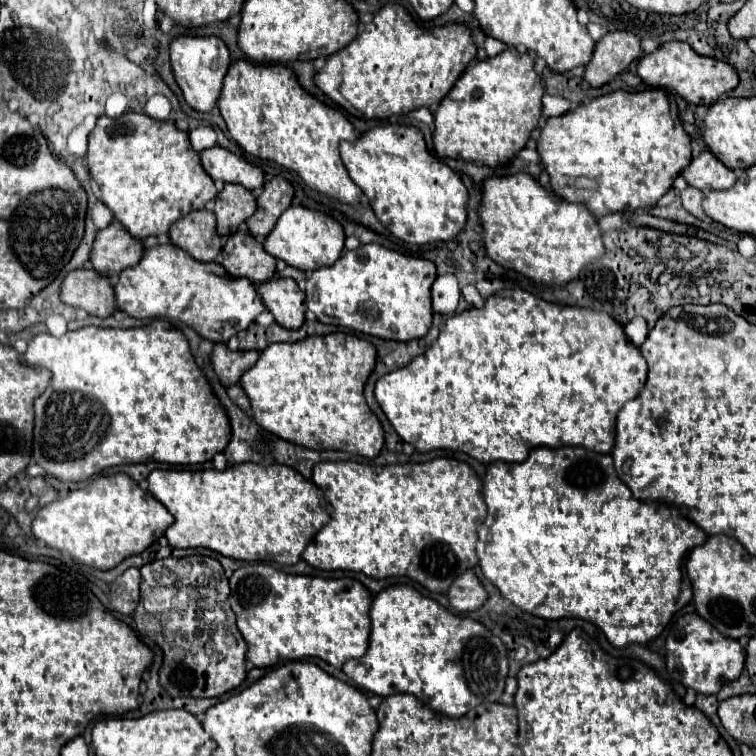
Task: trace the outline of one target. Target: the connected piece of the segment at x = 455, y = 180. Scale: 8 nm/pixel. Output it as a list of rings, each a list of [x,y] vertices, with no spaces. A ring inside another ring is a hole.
[[[384,124],[366,130],[354,142],[340,142],[340,156],[350,178],[362,188],[378,220],[400,240],[410,244],[428,244],[434,240],[452,240],[466,226],[466,202],[468,190],[460,176],[446,166],[426,146],[422,132],[414,126]]]

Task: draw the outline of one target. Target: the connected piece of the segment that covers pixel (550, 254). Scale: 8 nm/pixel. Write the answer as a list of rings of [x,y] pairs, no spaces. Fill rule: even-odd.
[[[526,172],[484,178],[478,218],[484,228],[486,254],[496,264],[524,274],[538,284],[562,286],[576,278],[582,266],[604,254],[602,234],[592,212],[584,204],[572,204],[542,188]]]

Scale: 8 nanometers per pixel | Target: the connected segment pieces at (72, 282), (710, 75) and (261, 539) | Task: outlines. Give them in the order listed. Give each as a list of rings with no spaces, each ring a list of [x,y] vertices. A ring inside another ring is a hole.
[[[78,268],[70,272],[62,284],[60,298],[74,308],[84,308],[86,312],[108,318],[116,310],[114,286],[106,276],[96,272],[94,268]]]
[[[666,42],[654,54],[646,54],[638,62],[638,76],[656,88],[668,88],[678,92],[690,104],[704,104],[712,106],[722,94],[732,92],[738,86],[736,68],[732,68],[724,60],[714,60],[710,56],[700,56],[692,50],[692,46],[684,42]]]
[[[252,462],[236,464],[226,470],[154,470],[148,476],[148,492],[160,500],[174,516],[174,524],[166,530],[166,538],[174,548],[210,548],[222,556],[246,562],[278,562],[292,566],[302,558],[308,542],[328,524],[332,508],[324,492],[302,478],[290,466],[260,466]]]

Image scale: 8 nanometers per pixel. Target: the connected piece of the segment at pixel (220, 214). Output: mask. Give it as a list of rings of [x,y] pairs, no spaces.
[[[226,184],[214,200],[214,214],[218,218],[218,234],[230,236],[256,212],[256,196],[240,184]]]

